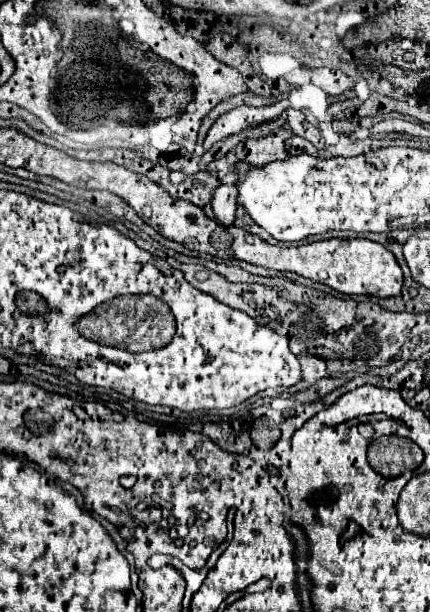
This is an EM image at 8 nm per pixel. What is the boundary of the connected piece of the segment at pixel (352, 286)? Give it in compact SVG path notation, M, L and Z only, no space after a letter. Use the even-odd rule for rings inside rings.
M354 237L354 239L324 239L318 243L302 245L302 247L274 247L266 241L262 241L260 257L250 257L246 261L258 263L268 269L278 269L278 271L292 271L302 277L308 277L312 281L324 283L340 293L348 295L376 295L376 297L394 297L400 295L404 277L402 269L394 257L384 245ZM258 259L258 261L254 261Z

